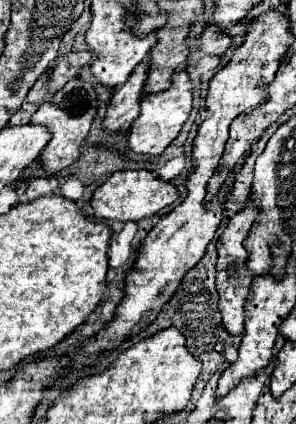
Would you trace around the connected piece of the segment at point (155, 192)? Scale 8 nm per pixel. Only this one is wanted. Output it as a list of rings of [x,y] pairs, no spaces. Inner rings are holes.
[[[122,170],[122,172],[110,174],[106,178],[106,182],[96,188],[90,204],[92,204],[96,218],[118,220],[118,222],[130,222],[130,220],[138,222],[142,218],[154,216],[164,206],[172,204],[176,198],[178,198],[176,186],[160,180],[152,172],[148,172],[148,170]]]

